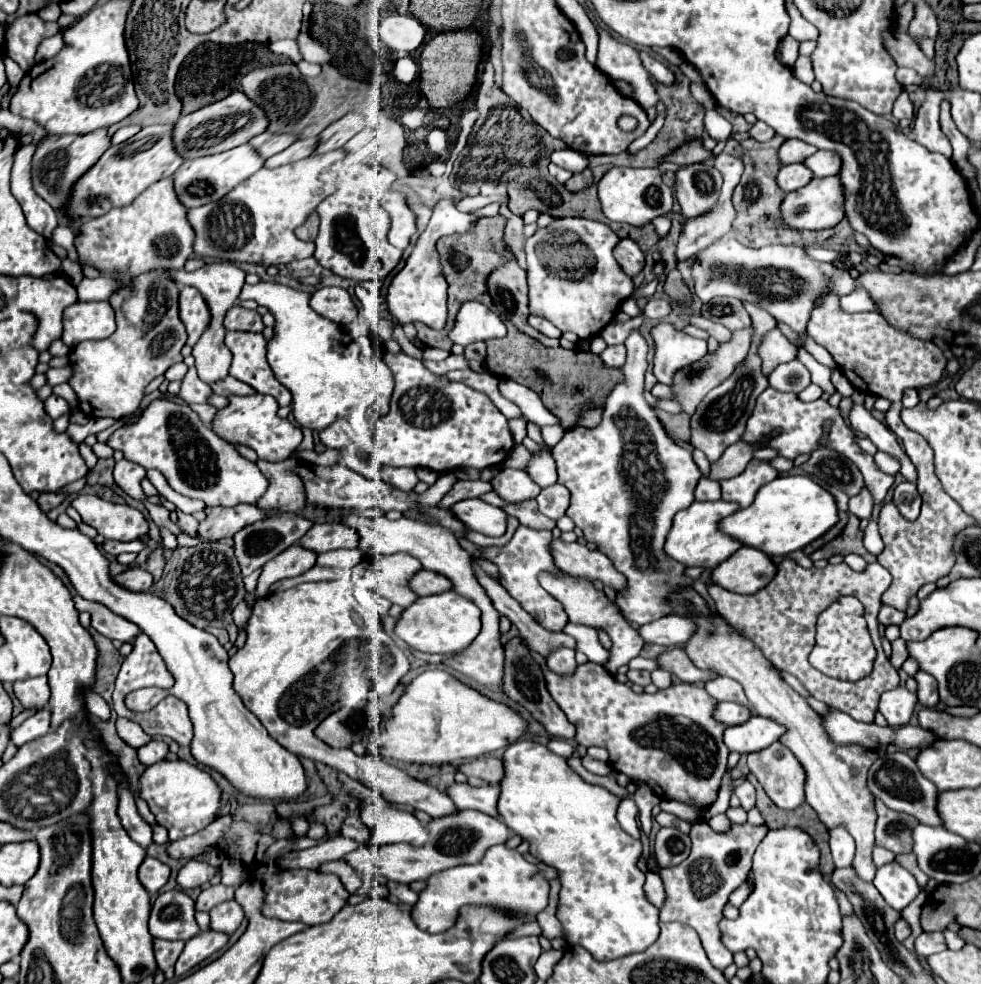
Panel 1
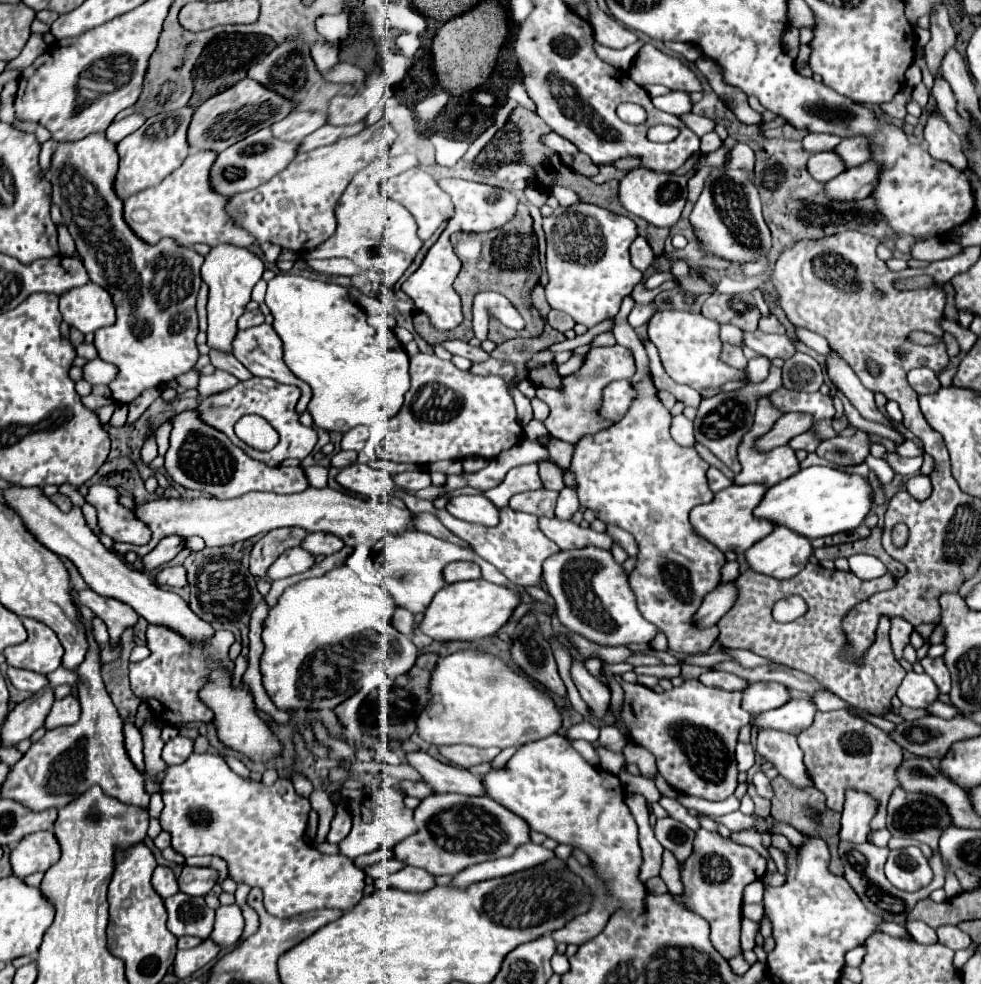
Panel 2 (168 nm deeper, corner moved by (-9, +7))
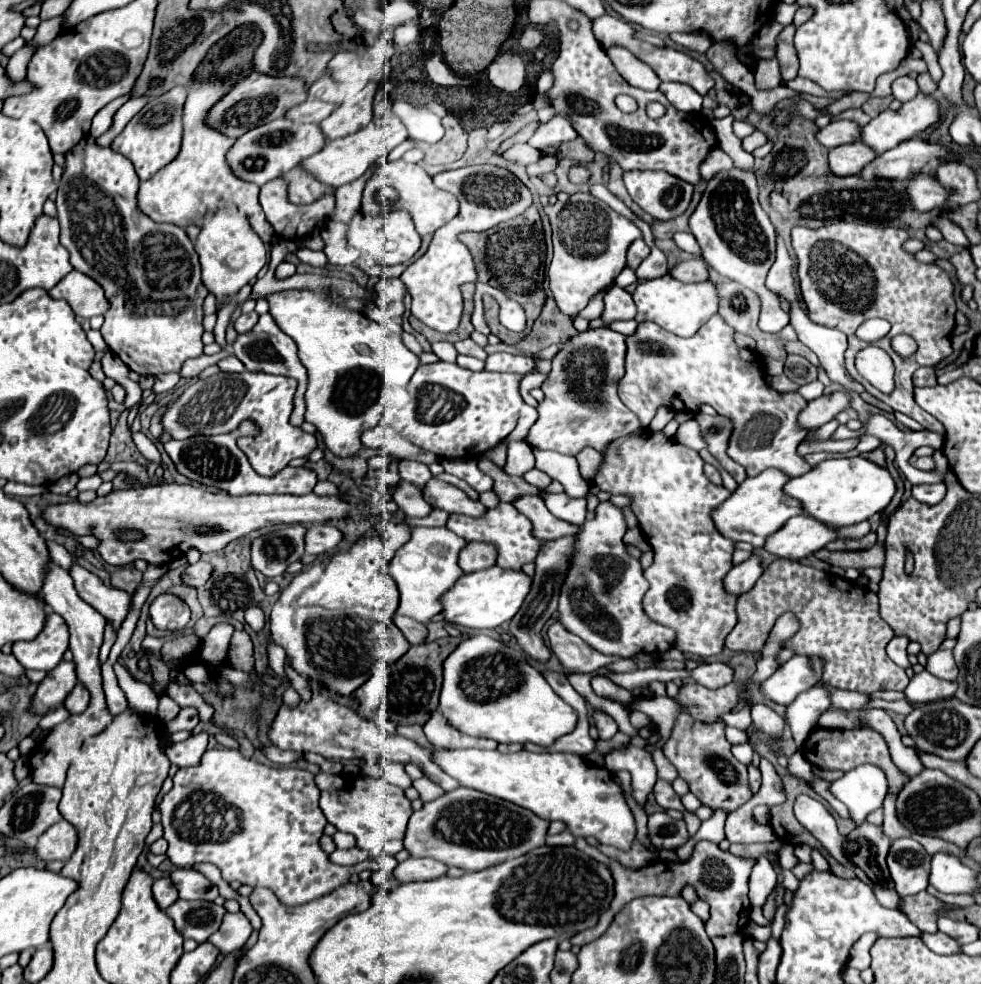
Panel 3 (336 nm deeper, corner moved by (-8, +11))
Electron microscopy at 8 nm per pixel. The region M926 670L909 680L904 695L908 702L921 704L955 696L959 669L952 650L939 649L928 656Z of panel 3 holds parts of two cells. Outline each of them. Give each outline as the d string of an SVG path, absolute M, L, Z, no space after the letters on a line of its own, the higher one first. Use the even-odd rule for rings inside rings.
M939 649L928 656L926 671L945 681L956 681L959 673L952 650Z
M923 671L915 674L909 680L904 695L908 702L921 704L930 701L938 701L941 699L950 699L955 696L958 683L956 681L945 681L938 679L935 675L931 675L929 671Z

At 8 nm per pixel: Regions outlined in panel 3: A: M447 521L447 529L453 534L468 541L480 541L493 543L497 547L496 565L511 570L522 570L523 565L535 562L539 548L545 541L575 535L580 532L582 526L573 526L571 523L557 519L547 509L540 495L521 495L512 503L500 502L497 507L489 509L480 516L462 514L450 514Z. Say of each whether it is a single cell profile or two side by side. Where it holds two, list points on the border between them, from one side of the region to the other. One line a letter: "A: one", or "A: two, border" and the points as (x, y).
A: two, border (512, 503), (532, 525), (531, 533), (542, 542)

